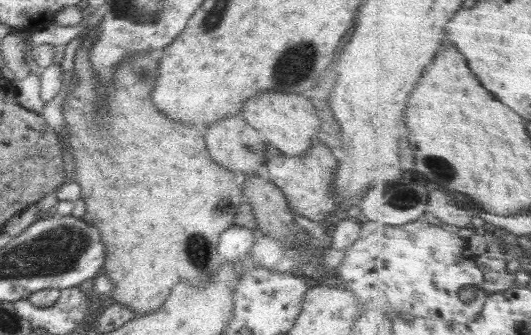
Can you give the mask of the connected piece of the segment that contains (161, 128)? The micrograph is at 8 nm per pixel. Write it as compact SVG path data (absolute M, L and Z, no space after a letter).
M100 24L87 32L83 44L75 52L74 73L78 81L62 103L63 116L70 131L68 142L75 167L73 180L80 186L80 198L85 202L88 223L101 233L101 242L106 250L102 273L115 284L109 293L115 303L129 307L137 317L155 312L177 282L189 282L193 286L209 282L223 264L223 256L217 254L219 234L233 225L235 213L246 199L240 180L235 182L237 176L219 168L219 164L209 158L205 140L197 130L169 120L153 106L151 92L155 88L159 66L151 54L131 55L114 68L109 114L97 112L98 76L90 61L90 48L101 33Z

